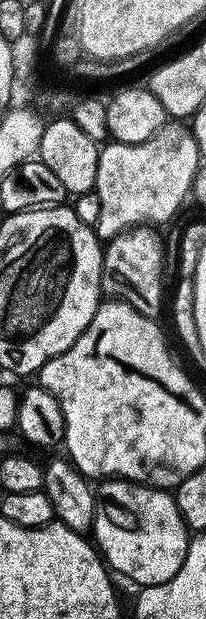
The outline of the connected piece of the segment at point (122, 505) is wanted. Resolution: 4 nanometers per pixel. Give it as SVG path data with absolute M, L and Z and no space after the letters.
M107 479L98 486L93 541L106 564L116 574L136 581L136 586L156 585L173 579L185 563L189 530L174 496L146 483Z

